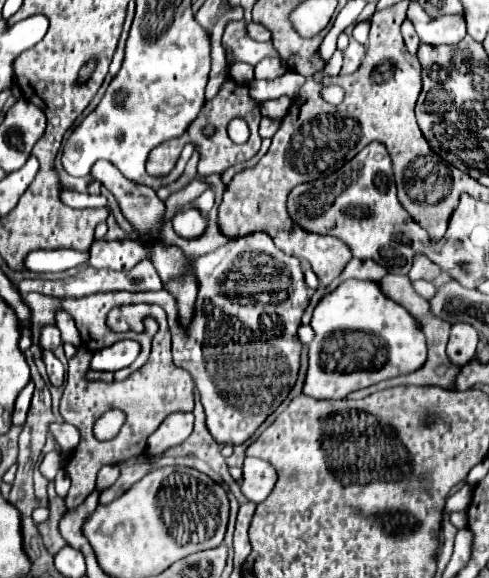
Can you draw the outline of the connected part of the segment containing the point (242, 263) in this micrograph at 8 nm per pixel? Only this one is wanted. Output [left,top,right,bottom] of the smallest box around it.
[24,233,314,445]

